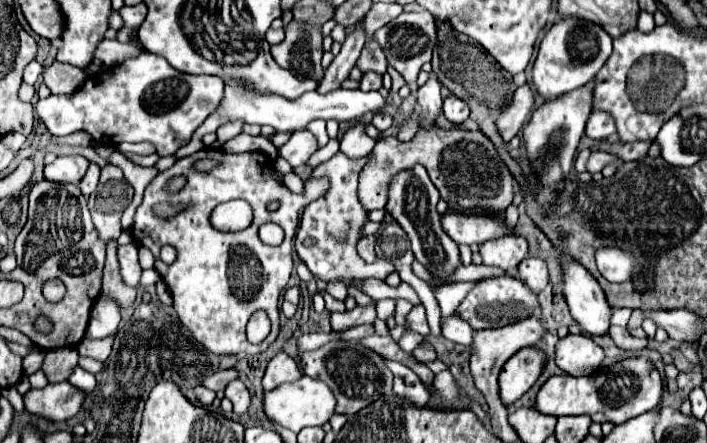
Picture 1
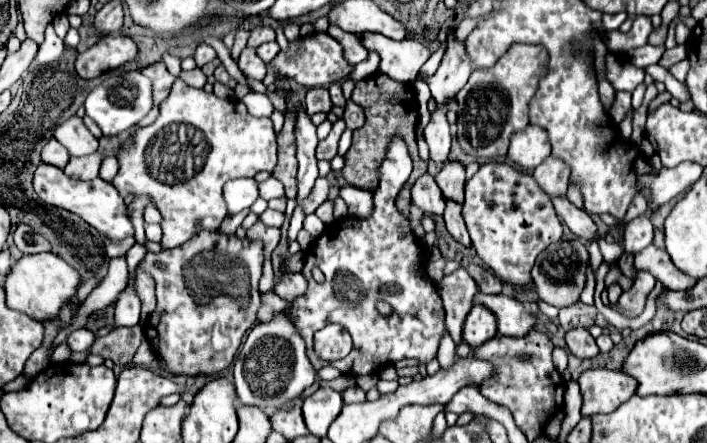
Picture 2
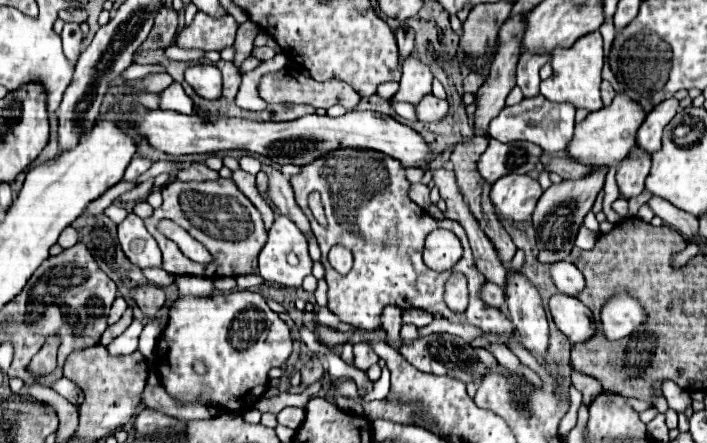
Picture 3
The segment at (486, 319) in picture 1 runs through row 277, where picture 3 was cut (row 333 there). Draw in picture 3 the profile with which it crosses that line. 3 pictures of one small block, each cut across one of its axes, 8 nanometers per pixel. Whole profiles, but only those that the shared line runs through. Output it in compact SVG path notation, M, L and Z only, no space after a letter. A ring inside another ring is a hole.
M342 148L304 166L300 174L290 178L290 184L296 194L296 204L308 216L310 226L318 238L328 282L328 308L340 318L340 322L364 330L376 330L380 328L382 308L396 304L404 310L420 308L430 314L440 312L452 322L470 322L484 332L496 332L504 338L514 336L514 326L506 314L502 314L498 308L486 306L478 296L478 290L484 284L484 276L474 266L464 228L452 220L430 218L426 210L408 198L410 182L404 178L404 166L400 162L374 150ZM310 192L320 192L328 226L320 226L314 220L308 208ZM436 228L454 232L464 246L462 262L446 272L434 272L422 262L424 238ZM334 244L344 244L354 254L354 268L346 276L338 274L328 264L326 256ZM454 272L464 274L468 280L468 308L464 312L452 312L444 302L444 286Z

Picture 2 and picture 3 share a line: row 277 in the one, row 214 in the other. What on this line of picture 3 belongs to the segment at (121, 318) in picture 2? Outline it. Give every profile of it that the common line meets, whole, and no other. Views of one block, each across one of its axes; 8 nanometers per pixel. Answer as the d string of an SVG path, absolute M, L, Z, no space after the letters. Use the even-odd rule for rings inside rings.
M128 214L124 222L118 224L118 240L126 258L138 268L154 268L162 264L162 254L156 240L146 232L142 218Z

